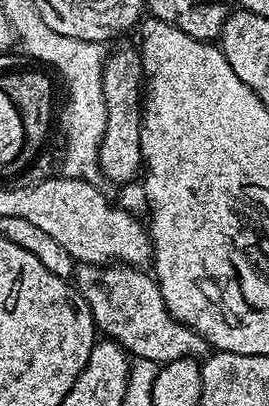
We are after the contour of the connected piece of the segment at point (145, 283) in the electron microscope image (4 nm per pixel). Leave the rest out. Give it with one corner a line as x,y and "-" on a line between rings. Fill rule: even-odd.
84,264
74,268
74,287
82,294
97,329
107,339
116,341
129,357
149,359
163,366
176,359
204,358
209,355
207,344
191,328
175,320
147,271
133,268
131,264

